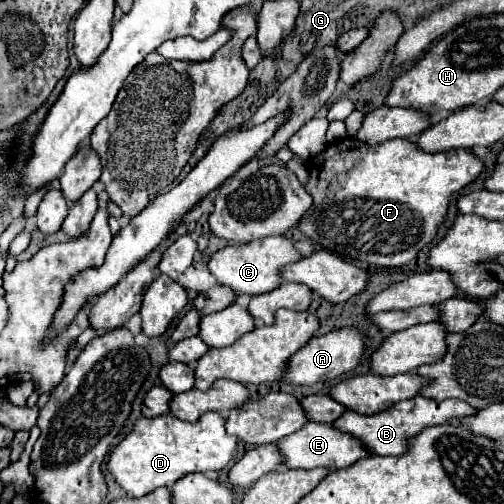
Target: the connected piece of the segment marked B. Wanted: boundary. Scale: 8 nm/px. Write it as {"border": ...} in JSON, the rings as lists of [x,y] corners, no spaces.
{"border":[[[416,396],[416,398],[404,400],[404,402],[396,404],[396,406],[392,406],[392,410],[384,410],[384,412],[372,414],[372,416],[362,416],[362,414],[346,410],[332,426],[338,428],[340,432],[352,434],[358,442],[364,442],[364,448],[370,454],[376,454],[376,456],[400,456],[400,454],[406,452],[408,438],[418,434],[422,428],[444,424],[444,422],[454,422],[460,416],[468,416],[468,414],[474,414],[474,412],[476,410],[470,404],[462,402],[462,400],[434,402],[434,400]]]}

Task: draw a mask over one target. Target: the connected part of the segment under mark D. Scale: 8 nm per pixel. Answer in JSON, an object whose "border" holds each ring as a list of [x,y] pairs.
{"border":[[[206,412],[198,418],[198,422],[184,422],[178,420],[172,414],[156,416],[156,418],[138,418],[138,422],[132,426],[132,430],[112,448],[108,454],[106,470],[114,476],[118,486],[126,490],[128,496],[144,496],[152,492],[158,486],[172,486],[180,476],[190,474],[190,472],[218,472],[228,466],[232,460],[232,454],[236,450],[238,438],[228,436],[224,430],[224,418],[218,412]]]}

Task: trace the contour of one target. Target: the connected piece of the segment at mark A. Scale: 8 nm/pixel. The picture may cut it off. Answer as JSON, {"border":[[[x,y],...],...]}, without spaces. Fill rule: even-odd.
{"border":[[[342,328],[342,330],[334,330],[330,334],[312,338],[306,346],[302,346],[302,350],[298,350],[292,358],[288,358],[286,370],[280,378],[280,382],[310,386],[316,382],[334,380],[336,376],[352,370],[358,364],[362,352],[364,352],[364,336],[354,328]]]}

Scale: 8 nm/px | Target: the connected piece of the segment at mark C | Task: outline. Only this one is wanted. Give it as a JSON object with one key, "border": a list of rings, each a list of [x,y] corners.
{"border":[[[268,236],[256,242],[240,244],[240,246],[226,246],[218,250],[210,260],[208,260],[208,272],[216,278],[218,284],[228,286],[230,290],[236,290],[236,296],[256,296],[264,294],[268,290],[274,290],[280,286],[280,268],[300,260],[302,254],[294,250],[294,242],[284,238],[284,236]]]}

